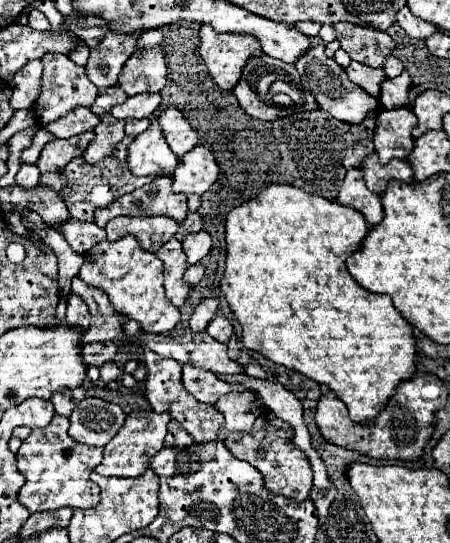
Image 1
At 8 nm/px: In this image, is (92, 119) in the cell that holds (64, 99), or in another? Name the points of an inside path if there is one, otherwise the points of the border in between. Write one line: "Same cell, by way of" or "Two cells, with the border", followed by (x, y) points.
Two cells, with the border (44, 127), (47, 123), (63, 118), (74, 110), (75, 107), (91, 107)

